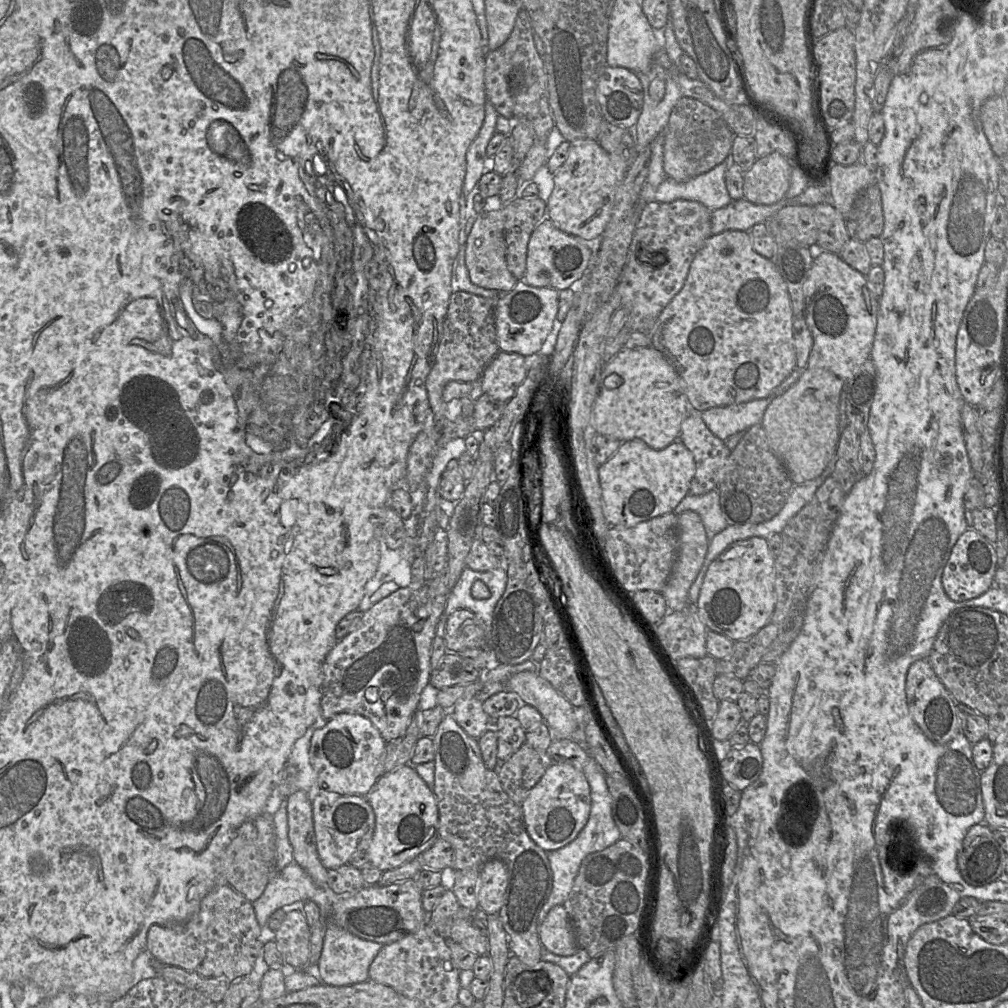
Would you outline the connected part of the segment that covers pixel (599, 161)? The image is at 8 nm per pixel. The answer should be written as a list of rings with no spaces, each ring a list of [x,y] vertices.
[[[597,140],[572,142],[566,161],[553,175],[554,188],[546,203],[546,218],[571,236],[585,240],[601,236],[610,219],[616,192],[628,169],[627,159],[611,156]]]

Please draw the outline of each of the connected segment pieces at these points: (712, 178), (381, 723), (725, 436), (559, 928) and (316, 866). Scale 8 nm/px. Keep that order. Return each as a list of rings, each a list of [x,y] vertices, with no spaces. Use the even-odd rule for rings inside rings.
[[[730,152],[724,162],[686,182],[666,177],[657,188],[654,201],[670,203],[682,199],[699,202],[711,211],[720,209],[732,201],[725,183],[725,172],[731,163],[734,161]]]
[[[433,578],[426,581],[425,584],[411,584],[409,587],[399,588],[397,591],[382,599],[381,601],[373,604],[366,612],[359,622],[359,625],[348,635],[341,640],[336,640],[331,650],[326,655],[322,663],[322,684],[321,684],[321,715],[324,719],[331,719],[339,713],[354,713],[359,714],[369,719],[372,724],[380,732],[385,742],[389,742],[401,736],[409,726],[414,713],[418,709],[420,696],[423,689],[427,686],[431,675],[431,649],[432,643],[436,632],[437,624],[444,613],[447,595],[437,593],[438,578]]]
[[[796,367],[766,398],[709,408],[701,413],[701,417],[708,429],[732,451],[748,428],[762,423],[765,410],[771,401],[794,385],[802,373],[803,369]]]
[[[563,905],[554,906],[539,925],[542,947],[556,955],[571,956],[579,948],[570,918]]]
[[[301,790],[287,797],[288,838],[293,849],[293,861],[316,885],[327,888],[328,870],[318,856],[311,803]]]

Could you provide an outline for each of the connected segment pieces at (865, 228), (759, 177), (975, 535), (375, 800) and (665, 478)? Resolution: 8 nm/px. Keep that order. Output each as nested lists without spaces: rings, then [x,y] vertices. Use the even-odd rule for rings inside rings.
[[[876,182],[860,192],[844,220],[849,236],[861,242],[882,234],[884,228],[882,197]]]
[[[778,152],[756,159],[751,168],[744,172],[743,198],[760,205],[771,205],[783,200],[790,186],[791,171],[790,162]]]
[[[968,529],[958,538],[943,569],[942,585],[947,596],[955,602],[976,598],[994,585],[998,568],[995,546],[979,532]]]
[[[406,764],[384,773],[364,796],[375,815],[374,833],[366,852],[369,862],[382,872],[418,858],[440,838],[436,797],[413,765]]]
[[[638,438],[622,442],[613,456],[598,469],[605,519],[610,526],[633,527],[673,512],[689,493],[695,471],[692,453],[679,440],[664,449],[653,449]]]

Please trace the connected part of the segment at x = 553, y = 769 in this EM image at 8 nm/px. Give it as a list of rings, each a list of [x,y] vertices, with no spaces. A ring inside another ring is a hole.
[[[552,763],[520,806],[531,839],[545,851],[557,850],[572,842],[586,825],[591,809],[590,787],[583,771]]]

